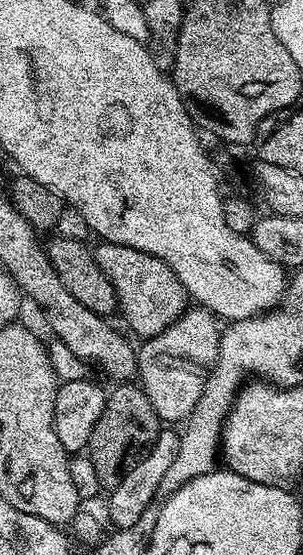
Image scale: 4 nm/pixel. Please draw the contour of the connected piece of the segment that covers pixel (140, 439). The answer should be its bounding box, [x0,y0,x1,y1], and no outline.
[86,383,162,490]

